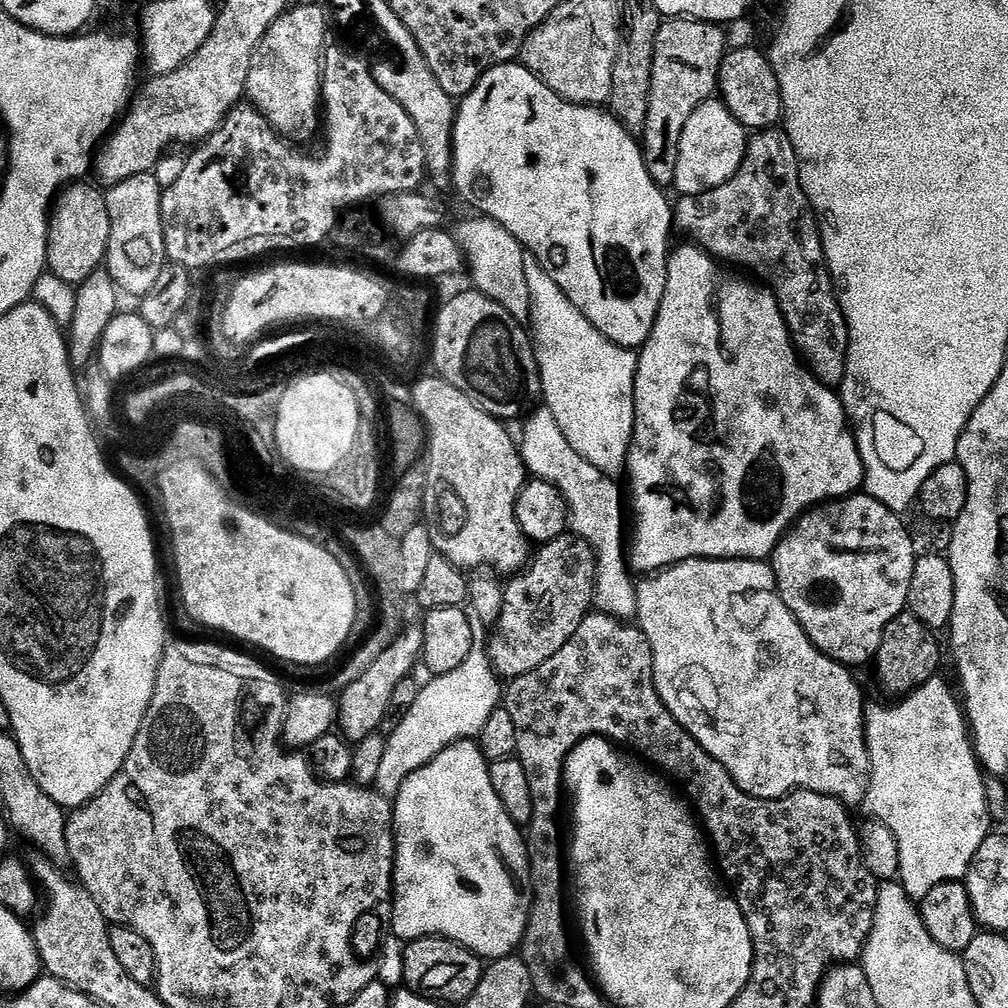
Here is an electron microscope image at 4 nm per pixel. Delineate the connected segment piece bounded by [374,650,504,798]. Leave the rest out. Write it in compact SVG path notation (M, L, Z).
M473 650L470 658L458 666L458 670L450 670L450 674L429 679L429 684L416 696L416 701L408 708L408 713L400 720L400 725L389 735L386 740L386 754L382 754L382 766L378 766L378 778L374 785L375 791L380 795L395 798L400 793L400 787L422 766L426 766L442 750L446 750L451 744L460 740L472 740L479 737L485 728L491 714L501 705L503 687L501 681L492 667L487 653L482 650Z

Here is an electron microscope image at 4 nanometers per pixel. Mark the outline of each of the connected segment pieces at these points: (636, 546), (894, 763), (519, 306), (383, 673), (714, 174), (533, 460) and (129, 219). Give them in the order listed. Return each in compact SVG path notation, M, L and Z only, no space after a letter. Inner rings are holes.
M688 242L685 248L680 248L671 253L668 258L668 290L662 298L660 309L656 315L656 324L652 327L650 338L639 349L638 359L636 361L636 421L632 434L632 445L628 452L628 461L626 467L626 479L632 487L632 550L630 546L630 564L637 573L652 574L656 571L671 568L674 564L680 564L684 560L763 560L767 561L772 553L776 550L776 545L780 543L781 536L796 523L798 517L807 512L809 508L817 507L827 500L839 500L845 496L851 496L863 485L864 482L864 463L860 457L860 449L856 446L856 438L853 429L850 427L848 413L844 411L844 402L840 399L835 391L832 392L827 383L817 380L815 375L802 363L797 349L794 347L791 335L788 330L788 324L784 321L784 313L781 309L779 300L767 287L755 288L752 284L747 284L744 280L739 280L736 276L727 276L713 257L709 256L703 248L695 243Z
M937 674L931 676L929 680L926 681L922 686L918 686L914 691L909 692L907 696L897 699L895 702L888 702L892 704L876 704L867 709L865 718L864 718L864 736L868 739L868 757L870 758L870 770L868 771L868 793L864 795L864 803L863 807L865 809L868 808L867 815L871 817L871 819L879 820L880 823L885 824L886 827L890 830L890 834L894 834L894 838L898 844L898 862L900 863L900 874L898 877L899 883L903 884L904 886L904 893L906 893L913 902L918 902L922 897L926 894L930 894L930 890L942 882L948 882L950 880L959 880L963 881L968 874L968 867L972 865L972 859L974 858L974 854L978 854L978 846L982 846L982 842L984 839L990 834L990 829L988 828L992 824L992 817L993 813L989 809L989 802L988 802L988 790L986 787L986 778L985 775L982 773L982 769L980 766L980 761L976 759L976 749L972 746L972 737L970 735L970 729L968 726L968 721L964 715L964 709L962 707L961 701L958 699L957 693L954 691L952 693L952 688L950 685L947 684L946 681L942 678L943 675Z
M473 217L453 231L453 236L464 251L466 266L472 276L471 285L475 291L502 305L515 322L527 323L531 319L532 299L529 298L529 286L526 282L525 266L528 260L523 245L496 220Z
M419 625L410 626L402 630L395 642L371 663L367 671L344 686L346 688L338 700L337 715L339 729L347 741L357 744L362 738L373 735L379 729L377 727L386 716L396 688L411 672L415 660L417 663L421 657L424 647L423 629Z
M711 98L700 104L690 118L687 119L681 134L681 141L678 142L678 158L675 190L680 191L681 197L697 196L703 192L709 192L711 188L717 188L726 183L738 170L738 166L744 161L744 152L748 148L749 133L743 124L730 114L730 110L719 99Z
M545 407L533 412L520 437L519 450L525 469L535 478L555 485L564 495L567 529L579 539L588 543L594 552L595 564L622 564L627 560L626 550L622 548L622 498L617 484L594 465L585 460L566 440L552 412Z
M143 172L134 178L126 178L122 182L111 185L107 189L106 199L110 210L110 242L108 243L108 255L106 257L106 271L112 275L112 281L117 289L133 298L146 295L154 288L154 282L158 282L158 274L162 274L164 265L168 260L166 254L166 242L162 230L162 184L155 180L152 172Z

